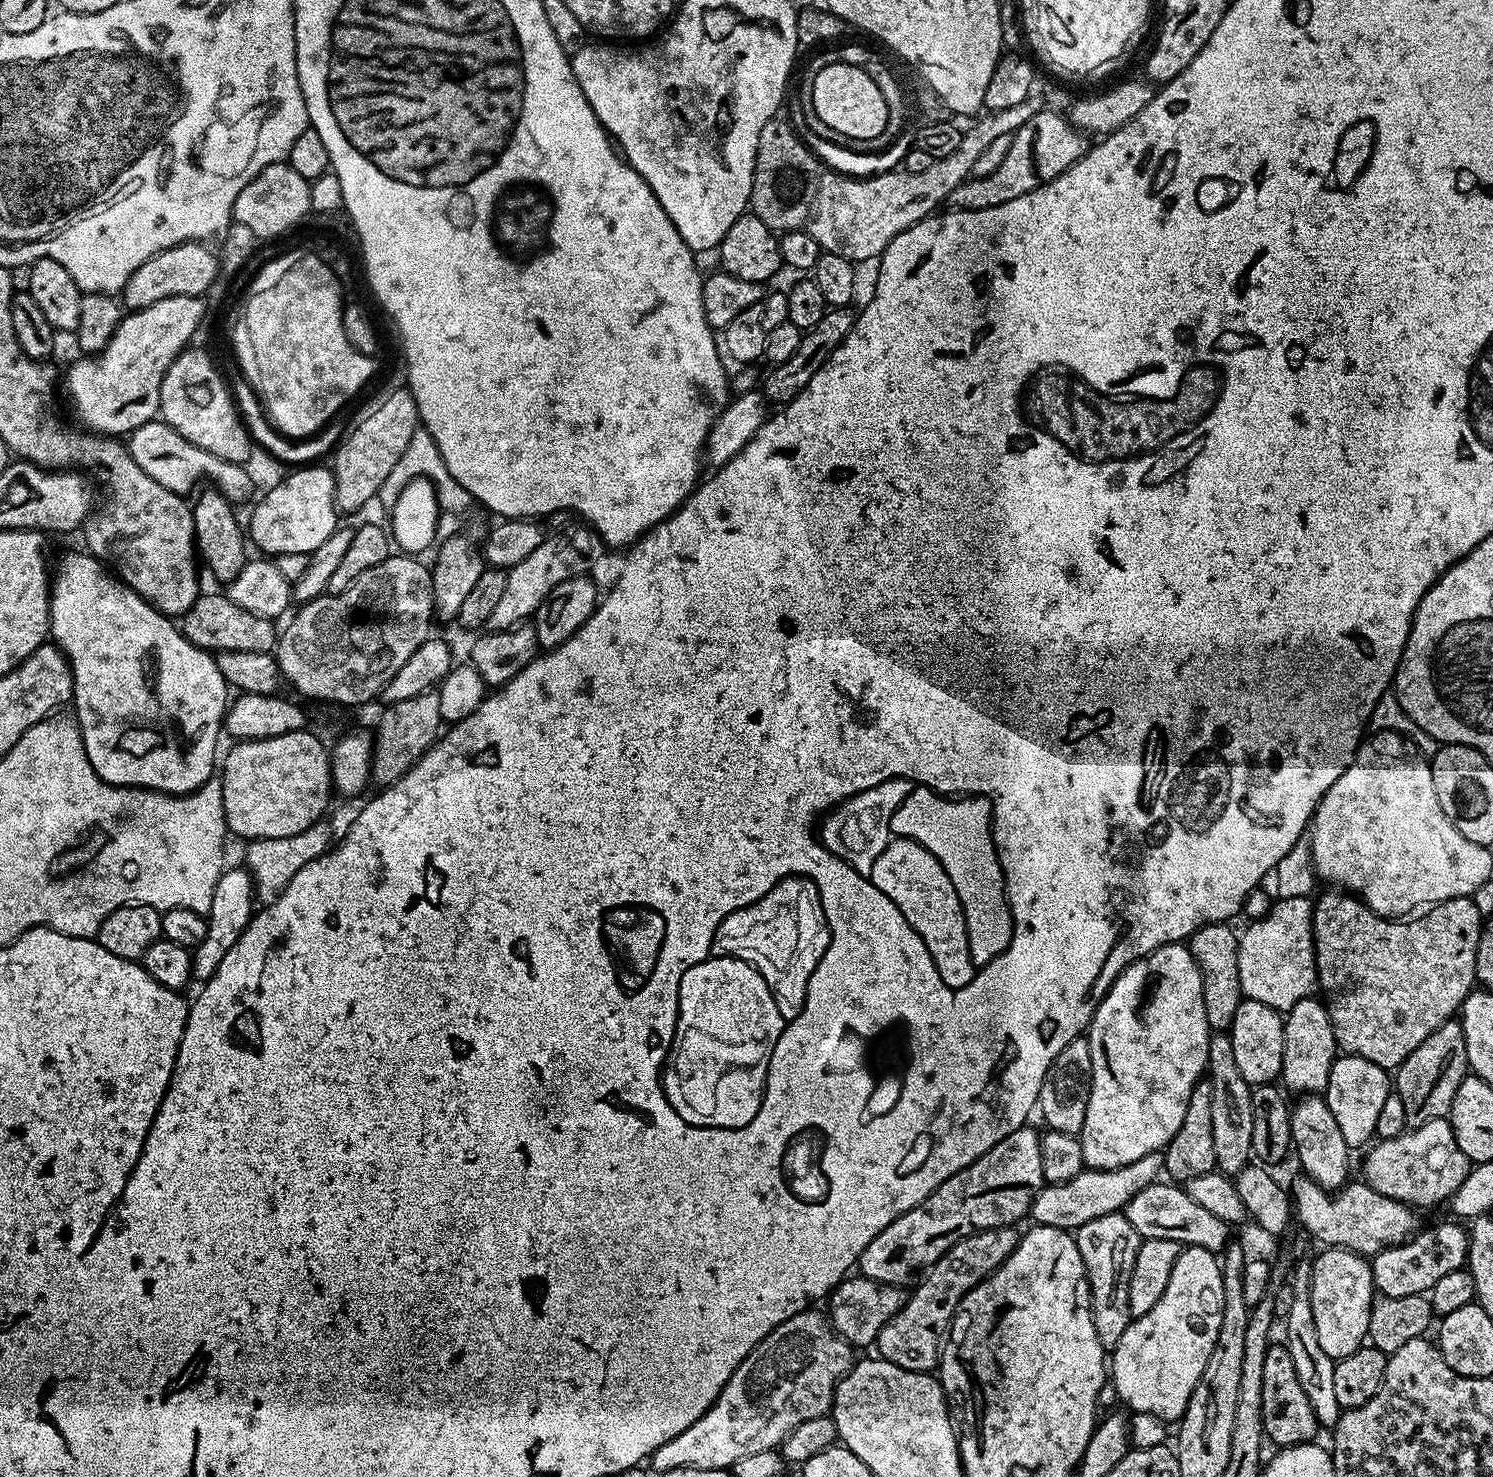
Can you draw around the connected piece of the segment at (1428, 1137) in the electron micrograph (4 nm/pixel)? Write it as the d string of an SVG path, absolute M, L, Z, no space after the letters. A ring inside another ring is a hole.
M1447 1119L1426 1122L1426 1126L1405 1130L1401 1136L1380 1140L1373 1143L1367 1152L1363 1183L1386 1198L1400 1200L1417 1209L1432 1208L1443 1200L1444 1203L1451 1201L1458 1186L1462 1186L1468 1177L1470 1167L1466 1154L1462 1154L1462 1150L1458 1150L1458 1142L1454 1142L1454 1130Z

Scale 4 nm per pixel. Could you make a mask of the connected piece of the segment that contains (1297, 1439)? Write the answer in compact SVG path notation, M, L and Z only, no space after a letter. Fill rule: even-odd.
M1276 1343L1266 1350L1266 1363L1262 1369L1262 1422L1265 1437L1271 1443L1273 1440L1275 1447L1281 1449L1315 1441L1318 1425L1310 1400L1302 1390L1302 1382L1298 1382L1290 1350L1283 1343Z

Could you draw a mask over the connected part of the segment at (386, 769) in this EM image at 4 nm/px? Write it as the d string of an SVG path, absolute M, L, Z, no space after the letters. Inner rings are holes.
M436 690L406 698L406 702L394 702L383 710L385 712L376 724L372 746L371 783L376 786L390 786L403 778L421 760L424 751L436 743L444 724Z

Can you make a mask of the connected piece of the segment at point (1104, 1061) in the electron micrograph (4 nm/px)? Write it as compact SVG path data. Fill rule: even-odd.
M1187 943L1167 944L1150 955L1136 960L1110 986L1110 990L1102 998L1102 1002L1092 1015L1092 1022L1086 1033L1090 1042L1090 1058L1092 1059L1092 1089L1090 1102L1086 1106L1086 1122L1079 1132L1082 1158L1085 1168L1098 1170L1114 1170L1118 1166L1130 1166L1130 1162L1138 1162L1138 1158L1146 1158L1146 1154L1158 1152L1168 1147L1168 1143L1178 1134L1178 1126L1182 1126L1182 1118L1186 1118L1186 1106L1190 1106L1190 1094L1194 1086L1201 1083L1208 1066L1208 1047L1210 1046L1210 1029L1206 1022L1206 1006L1202 990L1202 974L1200 967L1192 956L1191 947Z

